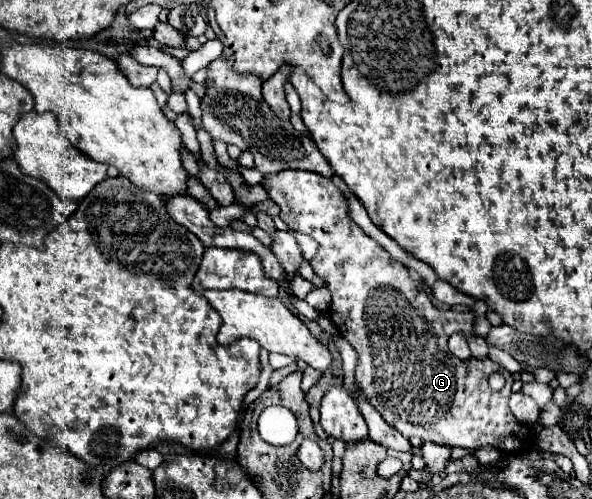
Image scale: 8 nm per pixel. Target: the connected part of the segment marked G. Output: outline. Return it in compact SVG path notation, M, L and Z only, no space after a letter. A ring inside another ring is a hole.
M285 170L279 174L267 174L263 186L269 190L269 198L279 204L281 220L293 232L309 234L319 242L317 254L309 262L315 274L325 282L331 292L329 316L339 328L341 336L359 354L355 382L365 392L373 408L381 412L381 418L401 432L405 438L417 436L423 442L461 446L469 452L489 444L499 450L525 454L533 444L535 436L531 428L519 424L509 410L509 394L513 378L507 370L485 360L459 360L447 348L447 340L455 332L471 332L475 316L465 312L443 312L431 304L427 294L421 290L419 280L415 280L409 270L393 260L373 238L369 238L347 214L347 202L343 194L333 186L333 182L321 174L303 170ZM501 372L505 376L505 386L495 392L489 388L489 376Z

